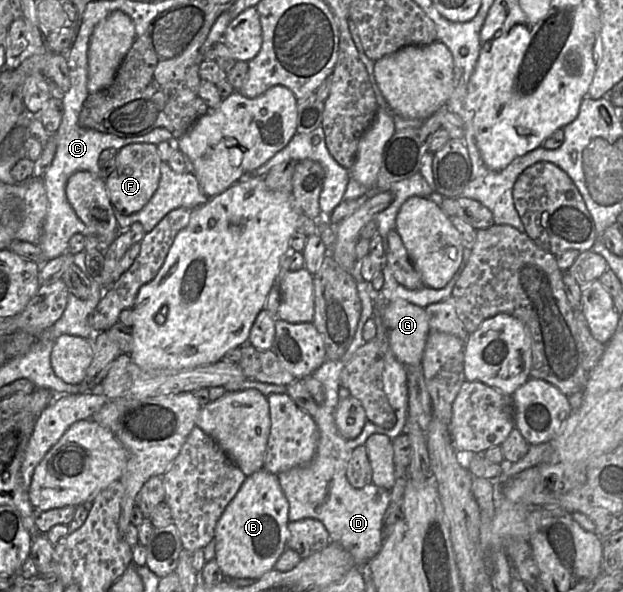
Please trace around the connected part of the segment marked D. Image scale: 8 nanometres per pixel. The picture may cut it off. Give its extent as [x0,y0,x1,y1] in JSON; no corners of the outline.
[278,281,391,565]

